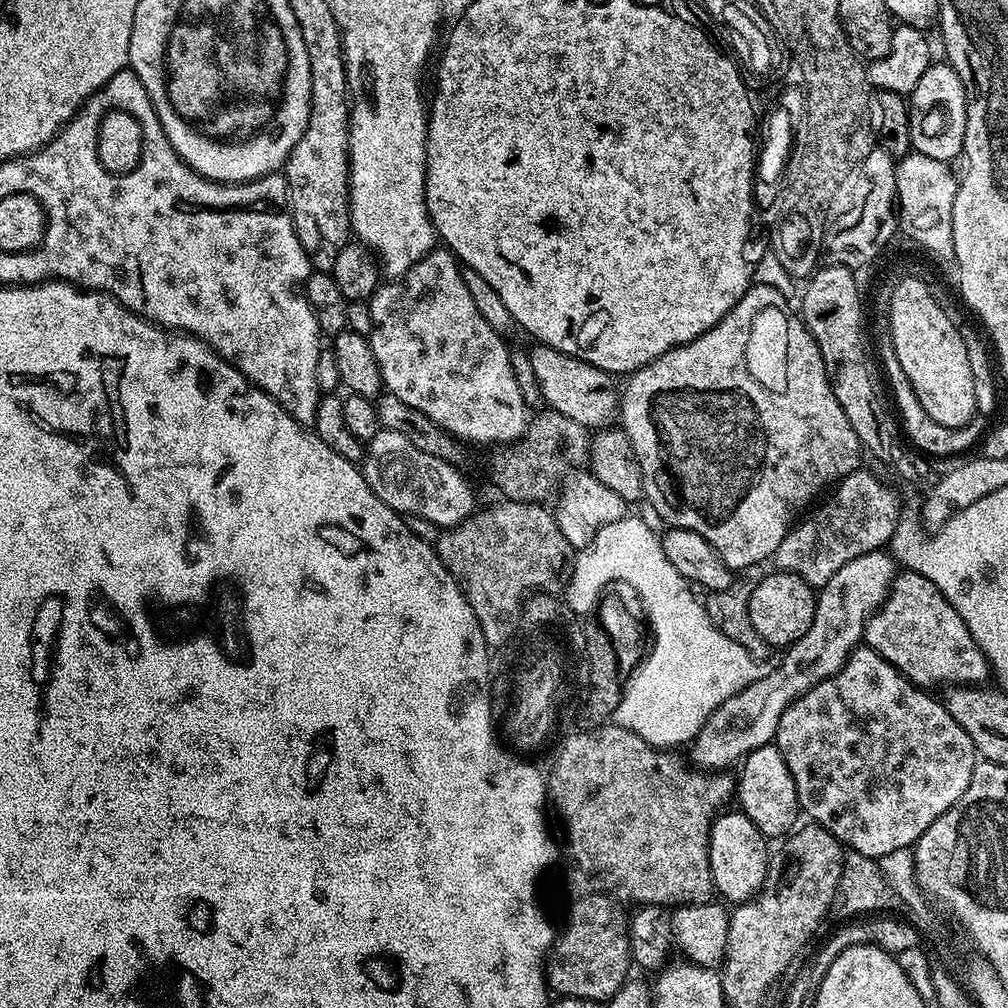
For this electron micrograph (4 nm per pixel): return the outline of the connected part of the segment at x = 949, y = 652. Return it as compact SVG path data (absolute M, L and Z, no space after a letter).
M907 570L901 571L897 575L896 579L892 583L892 587L888 592L888 596L885 598L884 603L876 609L871 617L868 619L868 623L865 626L863 643L867 647L873 648L878 655L886 662L890 662L897 670L909 680L910 683L915 684L917 688L925 690L936 690L939 684L943 686L980 686L985 683L984 679L989 679L990 669L988 666L988 660L984 656L984 652L974 642L974 638L970 634L970 630L966 626L966 622L958 614L958 610L954 610L954 606L950 606L950 602L946 597L940 593L938 586L934 586L934 582L930 582L920 572L909 572Z

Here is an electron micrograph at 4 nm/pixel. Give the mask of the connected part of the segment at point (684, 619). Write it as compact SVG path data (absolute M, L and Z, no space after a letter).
M627 514L620 521L602 526L591 547L579 553L578 559L571 565L570 579L563 589L564 594L562 592L563 599L574 613L595 613L602 593L608 588L607 584L616 579L628 580L629 586L636 591L656 637L652 640L652 648L650 644L643 660L623 685L614 723L617 728L625 728L638 734L654 748L676 750L679 744L687 745L695 739L716 708L764 675L765 665L753 660L743 646L726 638L726 634L722 634L722 630L714 626L701 597L699 600L692 593L693 585L682 574L678 574L674 566L670 566L670 558L666 558L660 545L660 536L652 533L652 528L646 521L639 520L633 514Z

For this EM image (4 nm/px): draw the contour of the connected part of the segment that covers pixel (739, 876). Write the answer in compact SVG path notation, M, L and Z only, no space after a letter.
M725 810L717 816L708 839L708 857L715 891L719 895L721 892L725 901L743 902L753 899L759 893L768 873L768 844L769 841L760 833L758 826L754 826L754 822L750 822L744 812Z

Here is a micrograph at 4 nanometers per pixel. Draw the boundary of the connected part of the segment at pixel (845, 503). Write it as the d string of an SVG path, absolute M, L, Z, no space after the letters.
M864 471L845 476L835 485L836 493L809 520L801 519L782 538L774 557L779 571L800 575L812 589L819 590L852 559L883 549L891 541L902 519L900 500L894 489L887 488L874 473Z

